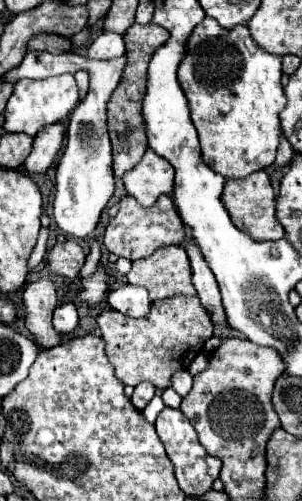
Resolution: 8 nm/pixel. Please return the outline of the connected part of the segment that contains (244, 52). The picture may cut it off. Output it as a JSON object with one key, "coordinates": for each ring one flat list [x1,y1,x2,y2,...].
{"coordinates":[[213,17,195,25,185,43,177,77,199,133,203,161,213,171,229,179,241,179,275,161,281,135,279,111,285,107,281,75,281,57,261,49,247,25,223,29]]}

